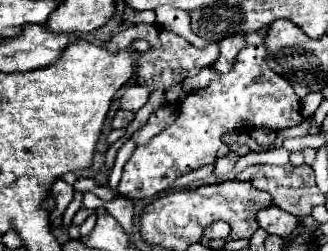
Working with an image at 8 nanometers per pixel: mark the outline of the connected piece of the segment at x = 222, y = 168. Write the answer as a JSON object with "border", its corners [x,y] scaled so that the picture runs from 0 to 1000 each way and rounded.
{"border":[[[707,606],[707,614],[695,614],[695,622],[683,622],[683,629],[671,629],[671,637],[659,637],[659,677],[652,677],[652,701],[677,701],[677,693],[701,693],[707,677],[713,677],[713,653],[726,645],[726,614],[720,606]]]}

